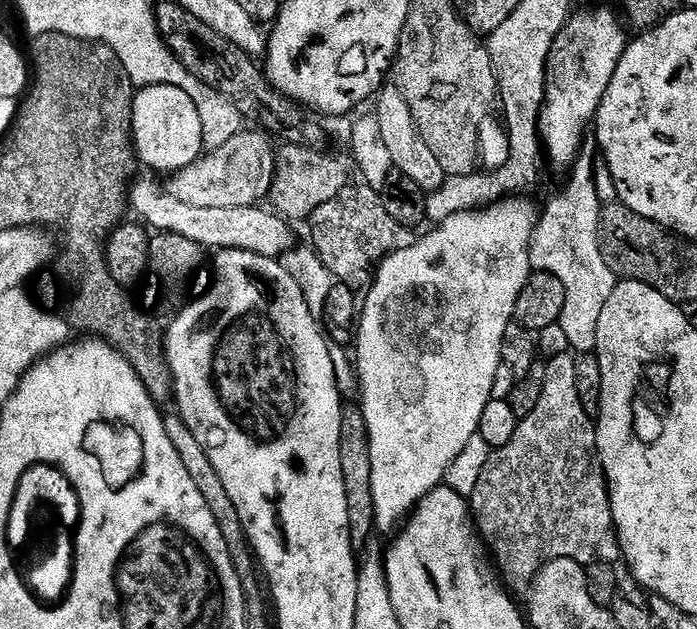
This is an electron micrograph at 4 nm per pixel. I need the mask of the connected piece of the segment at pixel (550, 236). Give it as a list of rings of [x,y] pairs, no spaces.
[[[593,145],[590,146],[581,147],[571,165],[572,174],[568,182],[560,195],[552,197],[538,216],[528,245],[528,258],[533,269],[558,278],[566,290],[568,306],[560,316],[558,332],[564,335],[565,342],[573,348],[569,349],[576,354],[595,353],[598,318],[602,318],[602,309],[606,307],[610,294],[614,294],[614,286],[618,282],[610,266],[606,266],[606,258],[602,258],[600,249],[602,205],[595,194],[592,178],[596,150]]]

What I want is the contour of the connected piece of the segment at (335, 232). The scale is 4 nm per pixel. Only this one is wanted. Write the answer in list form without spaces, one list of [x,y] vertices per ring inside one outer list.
[[[363,182],[349,184],[325,205],[318,206],[308,219],[308,226],[314,254],[330,270],[333,279],[357,294],[372,286],[373,268],[380,260],[391,252],[408,250],[418,239],[413,229],[390,218],[383,195]]]

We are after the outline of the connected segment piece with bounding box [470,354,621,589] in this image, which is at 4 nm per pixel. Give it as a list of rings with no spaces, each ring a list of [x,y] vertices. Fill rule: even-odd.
[[[567,355],[547,361],[542,398],[538,406],[534,406],[534,414],[523,417],[517,423],[514,438],[510,438],[506,446],[493,451],[470,498],[476,531],[509,589],[527,589],[540,567],[552,560],[570,558],[587,566],[621,559],[620,539],[616,536],[608,497],[608,480],[596,453],[596,425],[578,398],[574,371],[576,356]]]

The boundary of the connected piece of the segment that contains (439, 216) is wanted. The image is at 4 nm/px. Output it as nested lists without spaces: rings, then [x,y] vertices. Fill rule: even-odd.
[[[536,130],[526,136],[518,138],[514,136],[514,154],[507,154],[512,157],[510,168],[496,176],[485,172],[475,172],[470,175],[447,177],[444,184],[433,189],[425,199],[425,217],[434,224],[445,221],[446,218],[454,216],[456,213],[477,211],[484,208],[484,196],[488,198],[489,205],[499,201],[504,194],[518,192],[532,185],[538,178],[538,168],[540,166],[540,152],[542,156],[542,146],[540,143],[539,131]]]

